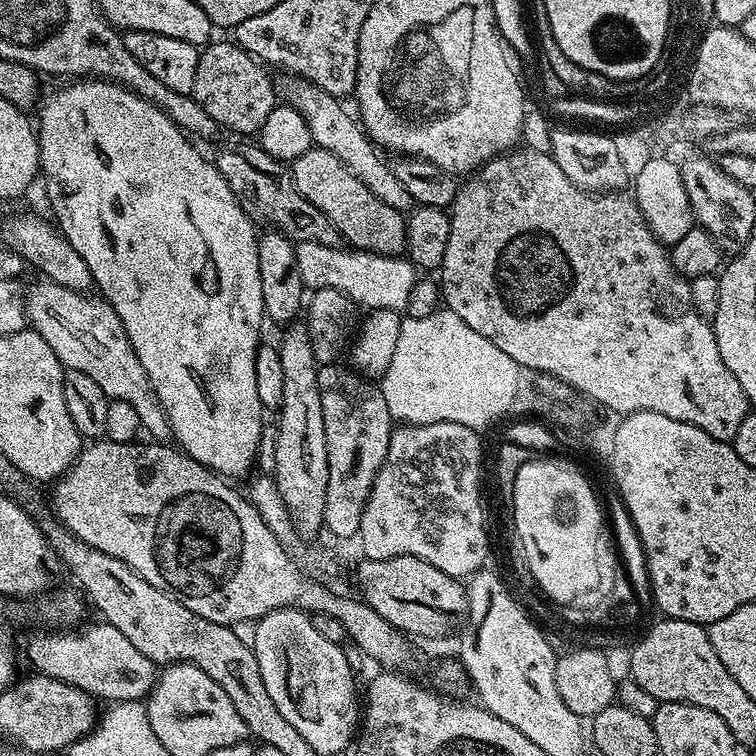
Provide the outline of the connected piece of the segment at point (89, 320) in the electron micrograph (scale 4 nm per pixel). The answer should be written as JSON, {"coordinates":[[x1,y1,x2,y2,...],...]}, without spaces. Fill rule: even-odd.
{"coordinates":[[39,282,26,292,27,323,31,331,46,338,46,346,54,350,61,364,67,370,82,370,89,378,98,382,99,388,108,395,109,400,125,400,134,406,140,419,141,429,149,432,156,442,172,440,172,427,164,413,164,407,158,402,134,346,122,326,122,318,102,298,91,300,91,295,51,282]]}

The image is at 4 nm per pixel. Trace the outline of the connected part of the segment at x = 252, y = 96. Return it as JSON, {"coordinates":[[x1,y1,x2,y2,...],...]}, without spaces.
{"coordinates":[[235,42,216,43,209,43,200,53,191,97,221,129,229,128,244,136,259,133,262,122,266,122,270,110,274,110,278,103,277,85,276,88,272,85,269,69,245,48]]}

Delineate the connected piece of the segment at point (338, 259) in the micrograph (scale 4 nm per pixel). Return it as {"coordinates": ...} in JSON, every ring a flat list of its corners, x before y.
{"coordinates":[[311,240,296,244,296,261,305,289,338,290,364,310,400,312,411,302,416,288,418,269,403,255,379,256,371,250,351,250,346,246,330,248]]}

